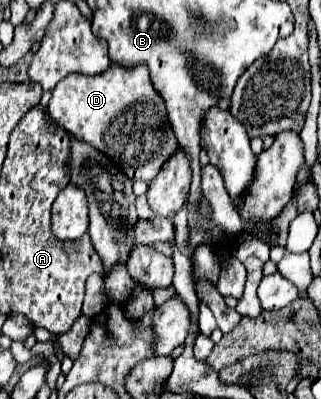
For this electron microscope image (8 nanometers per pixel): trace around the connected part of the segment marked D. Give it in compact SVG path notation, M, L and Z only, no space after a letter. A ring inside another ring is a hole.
M112 63L104 73L92 77L72 73L54 87L46 113L58 127L108 155L130 181L152 181L178 149L166 103L154 89L146 65L122 67Z

